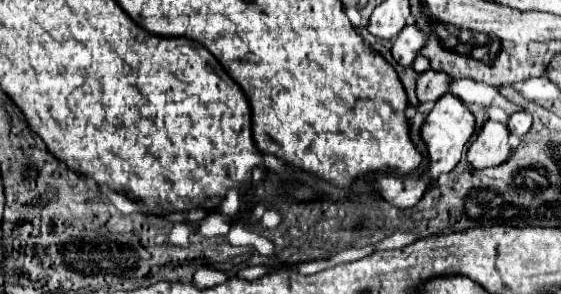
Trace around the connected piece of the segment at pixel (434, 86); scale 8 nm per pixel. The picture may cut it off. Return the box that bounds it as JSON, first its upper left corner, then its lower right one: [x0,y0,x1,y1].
[416,70,450,104]

